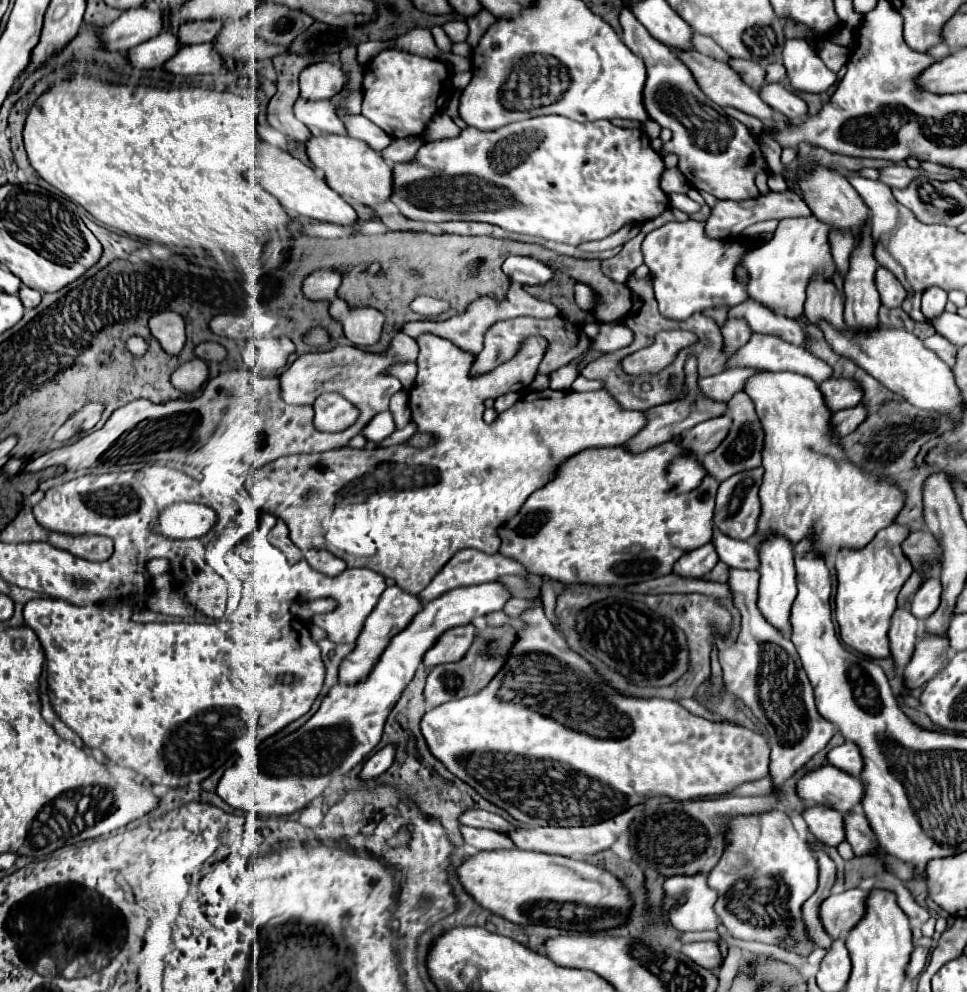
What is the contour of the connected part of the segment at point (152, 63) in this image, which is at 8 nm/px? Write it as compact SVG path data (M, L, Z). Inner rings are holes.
M164 31L136 47L132 47L126 53L128 63L134 69L154 69L166 63L174 53L178 51L178 39L176 31Z

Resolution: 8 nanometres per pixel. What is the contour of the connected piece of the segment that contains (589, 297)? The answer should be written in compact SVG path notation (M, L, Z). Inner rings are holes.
M576 283L574 291L576 291L576 303L578 303L578 307L582 311L592 311L596 307L596 303L594 303L594 291L588 285Z

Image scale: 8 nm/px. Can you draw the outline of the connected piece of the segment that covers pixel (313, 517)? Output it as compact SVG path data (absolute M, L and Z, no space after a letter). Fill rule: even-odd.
M424 333L416 341L419 346L418 373L409 391L411 420L417 425L417 432L424 431L438 437L434 447L416 451L406 445L380 449L354 449L344 445L318 455L288 455L256 469L246 481L258 507L280 517L290 529L290 539L302 551L330 551L344 559L348 567L368 567L382 577L394 579L396 585L412 591L412 595L424 591L424 587L460 549L472 547L484 553L498 553L500 545L496 527L506 523L510 515L516 515L528 495L552 479L552 473L562 459L590 447L624 445L646 421L640 411L618 407L618 403L614 403L604 391L538 391L526 393L516 405L500 413L492 425L486 425L482 421L484 401L528 387L534 381L538 363L544 359L550 343L540 335L526 337L512 359L486 375L470 377L476 355L462 351L452 341L432 333Z

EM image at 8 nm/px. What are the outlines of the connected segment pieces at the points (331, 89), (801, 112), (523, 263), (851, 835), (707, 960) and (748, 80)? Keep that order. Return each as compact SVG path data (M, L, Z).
M330 63L310 65L300 75L300 97L306 101L334 99L342 87L342 71Z
M770 83L766 87L762 87L760 91L760 97L776 111L784 113L790 121L800 121L808 115L808 105L798 97L794 95L792 91L784 89L780 83Z
M508 257L502 265L502 271L512 281L518 281L522 285L538 285L554 277L554 269L532 257Z
M846 813L844 815L844 833L846 833L846 841L852 845L854 855L864 855L868 851L874 849L874 833L868 825L868 819L864 815L858 813Z
M698 941L698 943L682 945L682 953L686 953L700 967L706 967L706 969L722 967L722 953L716 941Z
M732 59L730 67L740 73L742 81L752 87L754 91L760 91L760 87L766 83L766 69L760 67L754 61L744 61L744 59Z

